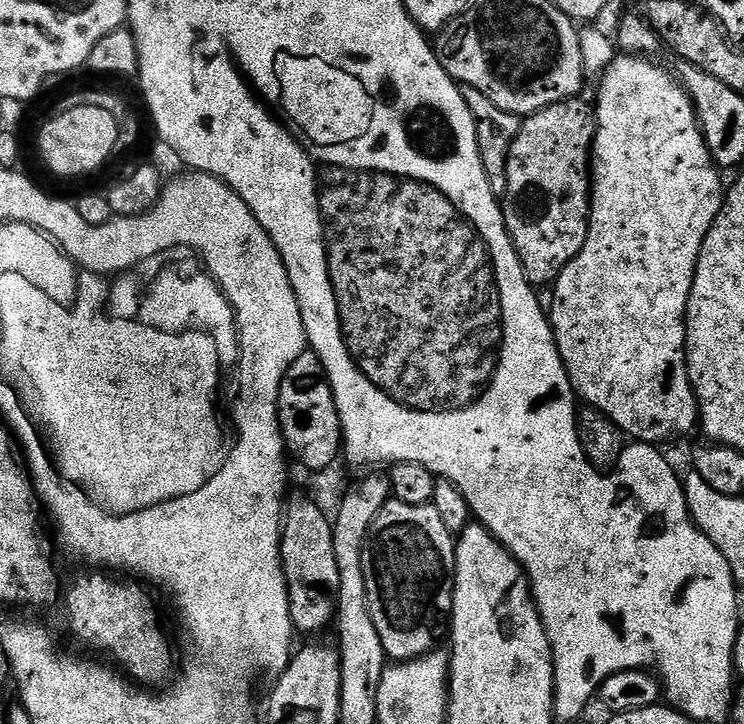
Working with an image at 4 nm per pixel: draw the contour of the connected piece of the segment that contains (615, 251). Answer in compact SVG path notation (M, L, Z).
M620 54L600 77L598 81L600 93L597 94L596 100L594 99L597 129L596 138L592 141L594 159L590 165L592 181L590 231L580 253L566 265L562 274L554 282L556 301L550 317L552 333L562 362L566 366L566 374L572 383L573 392L587 407L595 408L601 415L611 419L625 437L653 446L664 446L667 440L676 440L688 432L687 426L680 424L680 384L676 381L676 368L684 370L688 366L684 349L686 342L684 315L688 309L688 299L694 282L696 263L702 250L702 242L710 226L718 218L726 195L725 185L720 185L721 169L716 167L716 161L713 160L706 146L700 122L696 118L696 107L692 105L692 100L688 97L683 83L673 73L672 76L666 69L659 68L647 55Z

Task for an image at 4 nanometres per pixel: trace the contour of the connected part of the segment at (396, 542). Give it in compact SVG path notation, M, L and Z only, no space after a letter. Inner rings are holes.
M392 498L382 506L378 518L368 531L368 537L362 550L362 574L366 574L366 594L368 595L368 605L370 606L370 618L374 618L374 626L378 629L378 634L382 638L385 657L392 662L403 662L405 660L417 660L420 656L426 656L437 647L436 639L440 635L445 635L452 618L452 603L454 602L454 590L456 589L456 540L450 530L446 530L446 525L442 523L442 518L438 510L430 504L407 504L401 500Z

